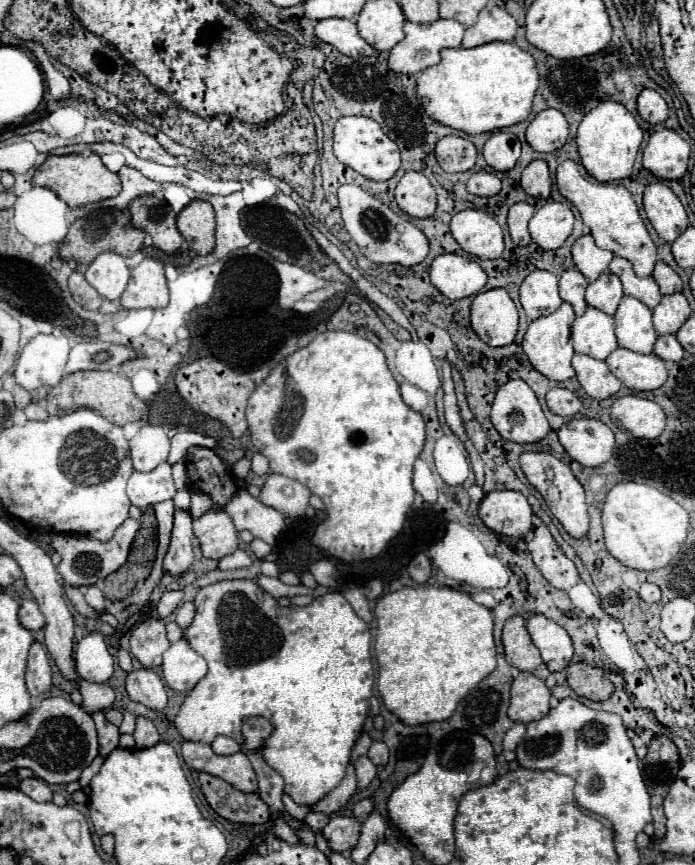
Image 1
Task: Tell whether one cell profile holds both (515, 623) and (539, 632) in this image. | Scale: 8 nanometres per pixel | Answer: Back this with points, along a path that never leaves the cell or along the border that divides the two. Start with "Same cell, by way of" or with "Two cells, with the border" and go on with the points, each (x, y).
Two cells, with the border (526, 617), (525, 623), (528, 634), (530, 634), (534, 646), (540, 651), (542, 660), (551, 673)

